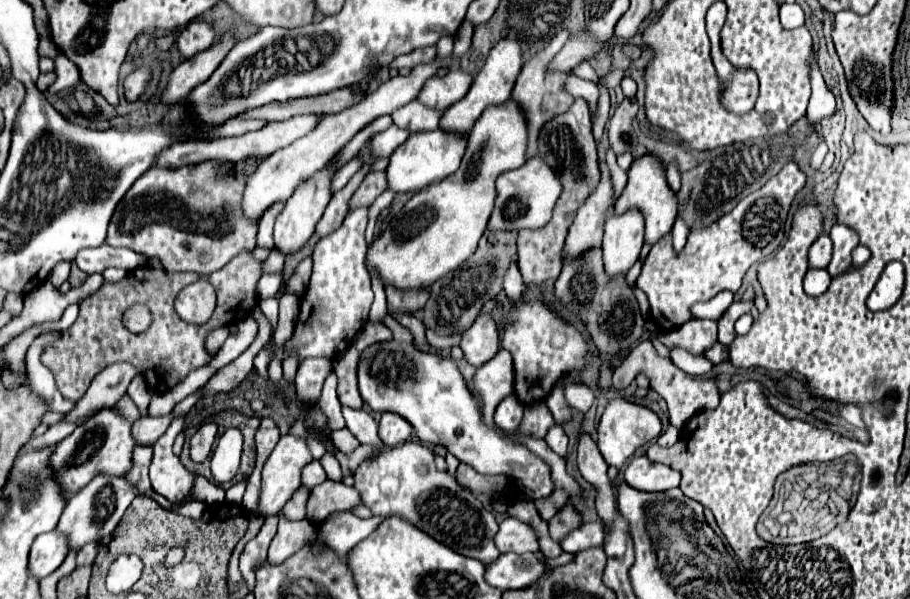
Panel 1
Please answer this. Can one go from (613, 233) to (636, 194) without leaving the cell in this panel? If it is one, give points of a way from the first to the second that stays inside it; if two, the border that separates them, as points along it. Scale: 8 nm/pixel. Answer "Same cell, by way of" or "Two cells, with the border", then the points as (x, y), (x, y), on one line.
Two cells, with the border (611, 214), (619, 216), (624, 214), (624, 212), (627, 212), (628, 210), (639, 210), (642, 213), (645, 222), (645, 244)

